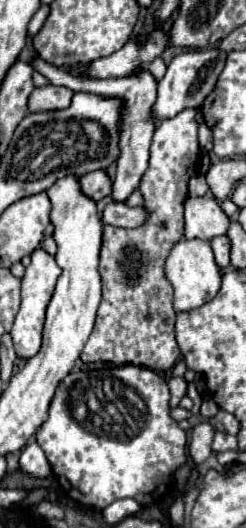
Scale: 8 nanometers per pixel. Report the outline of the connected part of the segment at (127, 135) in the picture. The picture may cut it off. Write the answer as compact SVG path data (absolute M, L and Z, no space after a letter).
M35 58L33 62L35 70L41 72L51 84L55 86L67 86L75 92L93 92L93 94L101 94L101 96L111 96L111 98L119 98L123 104L123 114L121 114L121 154L117 160L117 176L113 182L113 200L115 202L125 202L127 196L139 186L141 176L147 170L147 162L149 162L149 146L151 146L151 138L153 138L153 130L155 130L155 118L153 118L153 104L157 98L157 82L155 78L149 74L149 70L143 70L141 76L125 76L125 78L107 78L107 80L81 80L81 78L73 78L71 74L43 62L41 58Z

